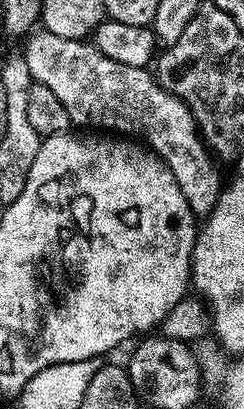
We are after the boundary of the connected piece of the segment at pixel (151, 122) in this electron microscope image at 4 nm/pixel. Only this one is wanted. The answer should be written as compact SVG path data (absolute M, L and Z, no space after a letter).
M38 30L27 40L22 61L30 68L35 81L58 96L72 124L88 126L80 128L91 128L96 132L115 132L120 136L142 134L149 149L174 172L193 211L200 216L211 214L217 196L223 193L224 179L202 142L196 124L198 120L190 104L161 85L151 69L122 64L103 49L88 44L84 40Z

